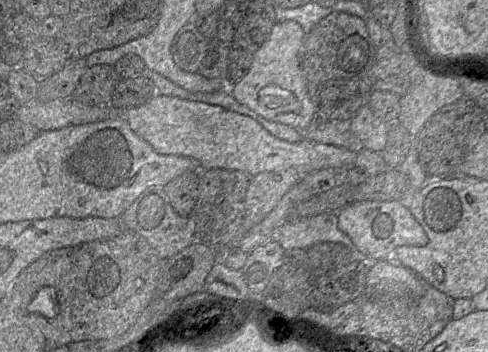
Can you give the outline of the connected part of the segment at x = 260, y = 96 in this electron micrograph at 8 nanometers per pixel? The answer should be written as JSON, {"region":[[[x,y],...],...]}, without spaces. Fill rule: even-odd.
{"region":[[[294,20],[278,21],[269,37],[255,52],[247,75],[236,84],[230,86],[229,91],[236,100],[264,118],[292,126],[303,134],[303,139],[314,140],[314,137],[317,137],[319,132],[318,128],[313,128],[313,117],[317,112],[317,107],[308,95],[308,80],[300,66],[300,49],[304,38],[305,32],[298,22]]]}

